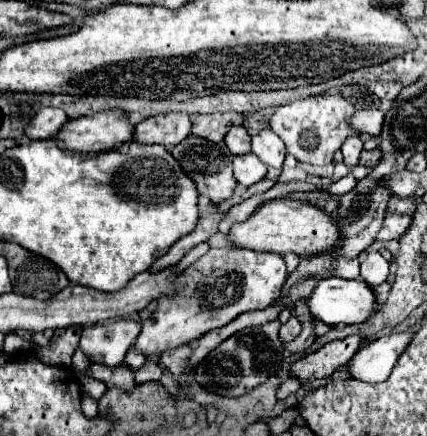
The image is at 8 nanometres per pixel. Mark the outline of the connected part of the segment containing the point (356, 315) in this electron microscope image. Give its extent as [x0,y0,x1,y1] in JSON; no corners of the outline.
[307,278,375,326]

